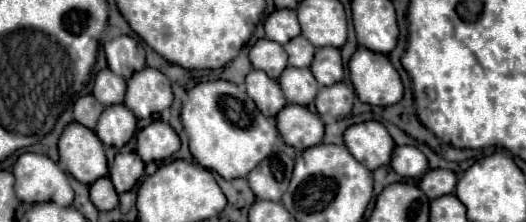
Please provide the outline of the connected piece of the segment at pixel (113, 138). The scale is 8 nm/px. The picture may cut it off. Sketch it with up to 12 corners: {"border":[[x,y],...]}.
{"border":[[125,105],[99,117],[97,137],[105,147],[123,147],[137,119]]}

